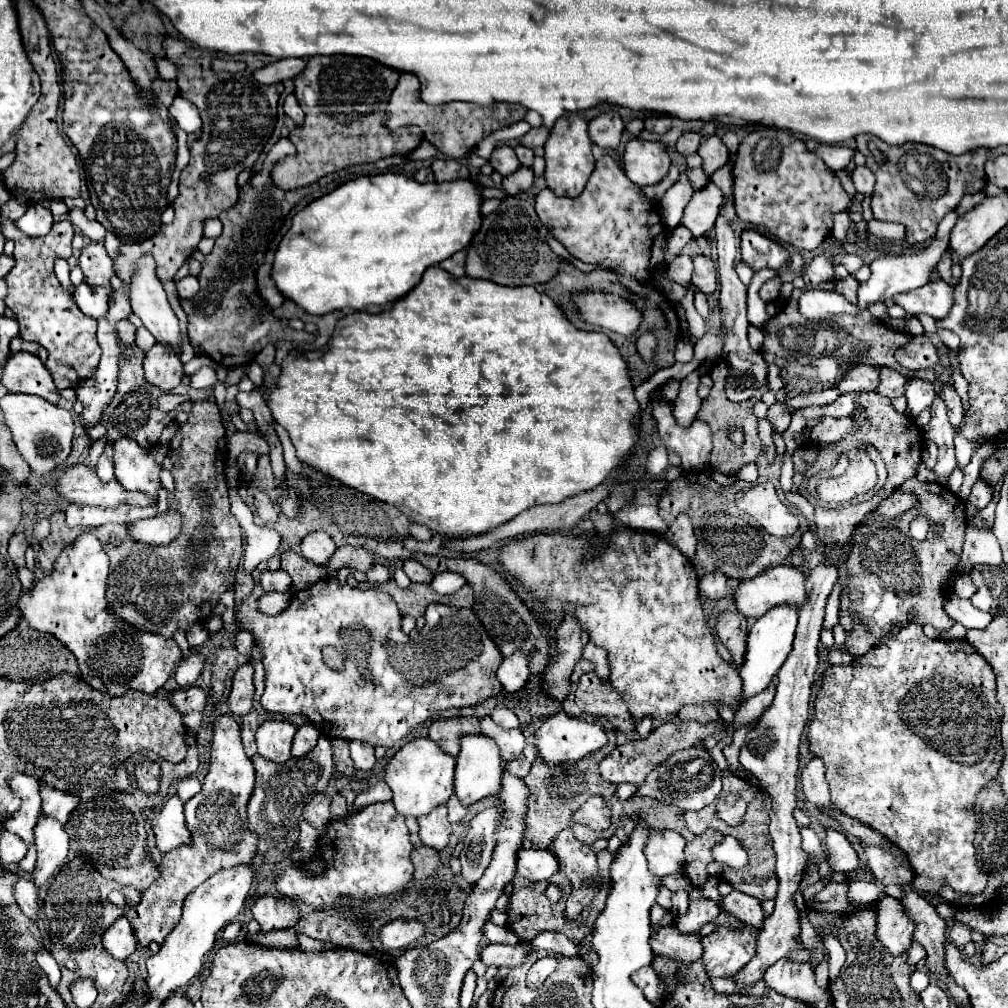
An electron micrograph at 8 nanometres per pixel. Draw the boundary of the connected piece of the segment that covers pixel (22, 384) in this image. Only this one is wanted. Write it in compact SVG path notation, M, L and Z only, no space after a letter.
M15 353L13 357L9 357L3 367L1 383L11 393L39 395L55 405L61 399L51 373L45 369L41 359L31 353Z

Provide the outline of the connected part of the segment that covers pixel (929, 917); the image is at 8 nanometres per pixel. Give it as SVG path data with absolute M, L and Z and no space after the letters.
M903 885L903 889L905 889L905 897L901 899L901 903L907 907L907 913L911 915L911 919L917 921L917 929L915 929L913 939L919 941L927 951L927 959L925 959L927 969L939 981L945 983L945 987L947 987L947 991L953 997L957 1007L969 1005L967 991L963 991L959 985L955 985L949 971L945 969L945 931L947 931L947 923L937 915L935 907L925 897L917 895L917 891L911 885Z

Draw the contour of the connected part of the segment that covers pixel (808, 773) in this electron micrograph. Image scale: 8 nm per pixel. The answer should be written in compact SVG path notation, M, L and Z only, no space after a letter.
M813 757L801 771L801 791L807 801L811 801L817 807L827 807L831 803L829 799L829 787L825 781L825 767L819 757Z

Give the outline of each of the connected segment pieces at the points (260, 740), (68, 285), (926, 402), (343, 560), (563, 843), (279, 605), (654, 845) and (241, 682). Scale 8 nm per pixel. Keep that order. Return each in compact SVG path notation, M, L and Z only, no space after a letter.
M265 721L255 735L259 755L275 763L285 763L291 757L291 743L295 733L297 725L291 725L289 721Z
M57 259L57 261L55 261L55 275L57 275L57 279L63 283L65 289L69 289L69 291L75 289L73 283L69 281L69 265L67 265L65 259Z
M907 379L905 383L905 397L907 397L907 413L911 417L919 415L923 409L931 407L933 399L935 399L935 387L933 383L929 381L923 381L923 379Z
M345 545L335 551L331 563L325 567L325 571L341 571L341 569L355 569L361 573L367 573L375 565L373 555L363 547L351 547Z
M570 825L551 843L549 851L555 851L555 857L561 863L561 873L569 877L573 891L571 893L585 893L585 891L599 891L599 869L597 869L597 855L595 851L577 841Z
M289 591L287 595L275 595L275 593L265 593L261 599L259 599L259 611L265 613L265 615L275 615L275 613L281 613L287 609L289 601L291 601L291 595L293 591Z
M649 831L647 845L643 849L649 871L657 877L665 877L683 869L685 839L675 831Z
M247 663L247 665L239 667L235 677L233 677L233 689L231 689L231 695L227 699L231 713L237 717L247 715L247 711L251 711L251 707L253 707L253 693L255 693L253 665Z

